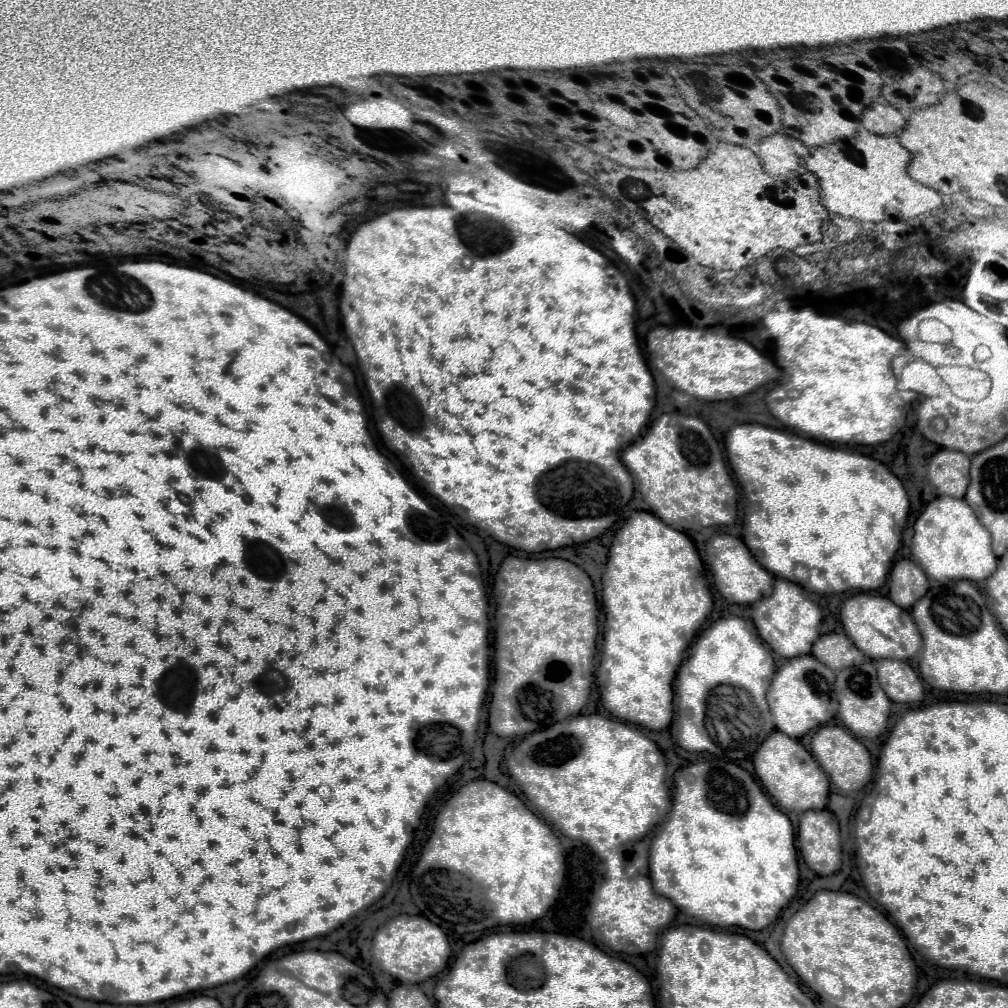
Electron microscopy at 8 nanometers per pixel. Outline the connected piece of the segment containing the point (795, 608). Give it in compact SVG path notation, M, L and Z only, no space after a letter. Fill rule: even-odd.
M776 578L772 596L758 600L752 606L752 621L760 638L772 652L776 652L784 658L792 658L792 656L810 654L810 648L820 634L822 612L820 612L818 604L814 604L812 600L808 600L804 596L804 592L798 584Z

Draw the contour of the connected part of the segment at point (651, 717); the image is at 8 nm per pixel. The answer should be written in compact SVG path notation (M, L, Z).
M632 512L615 533L608 551L602 568L601 596L606 620L596 672L596 682L602 694L600 699L604 708L620 720L640 724L648 730L664 730L672 720L672 681L682 662L682 654L714 605L704 566L692 540L650 512Z

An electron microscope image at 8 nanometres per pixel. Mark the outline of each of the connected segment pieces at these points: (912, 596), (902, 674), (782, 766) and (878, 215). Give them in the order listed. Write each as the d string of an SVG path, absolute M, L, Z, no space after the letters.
M898 560L890 572L890 600L900 608L910 610L920 596L928 592L928 578L912 560Z
M880 660L878 662L878 680L884 692L894 702L914 704L924 698L924 686L918 674L900 660Z
M778 730L772 732L754 754L754 772L778 808L794 810L794 812L826 808L828 794L830 794L828 778L814 762L812 754L798 740Z
M862 128L852 140L812 148L806 160L806 170L818 178L822 192L820 202L828 208L828 212L844 218L856 218L860 222L910 220L942 206L942 196L912 180L906 172L908 162L910 152L896 136L878 136Z

